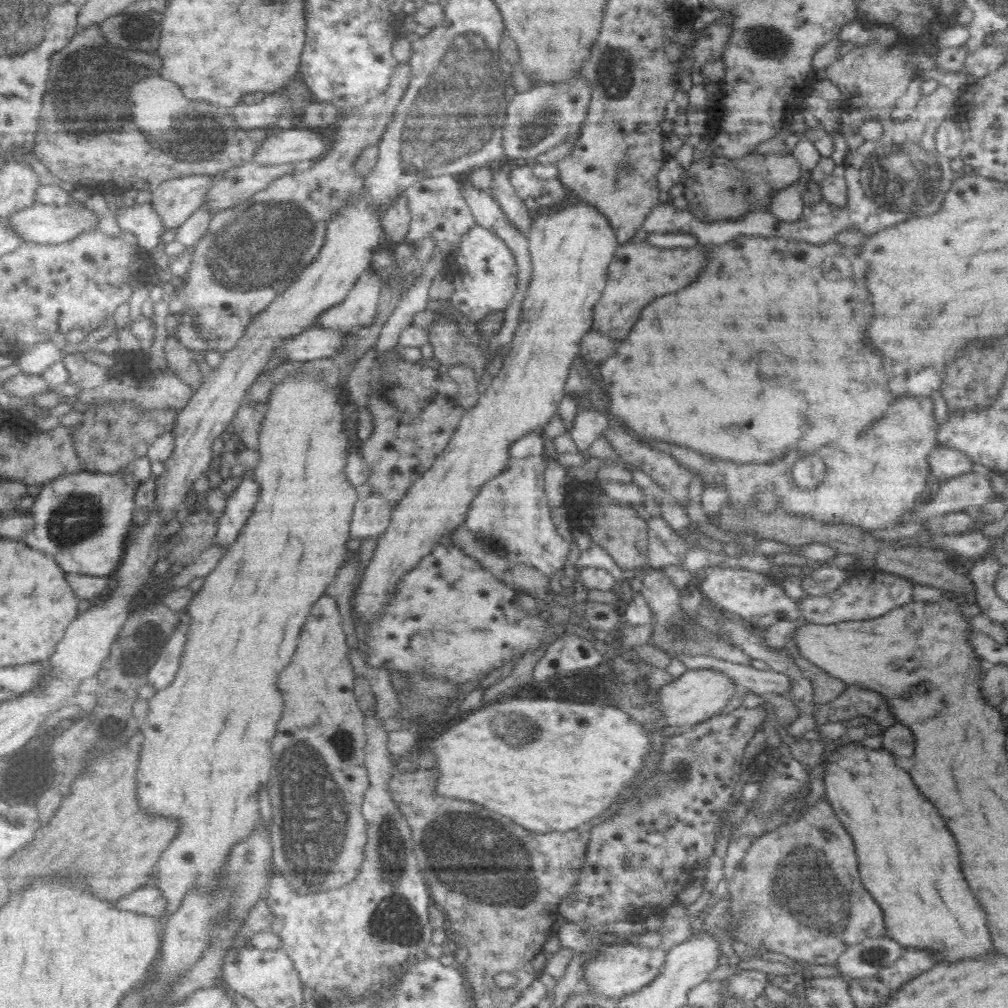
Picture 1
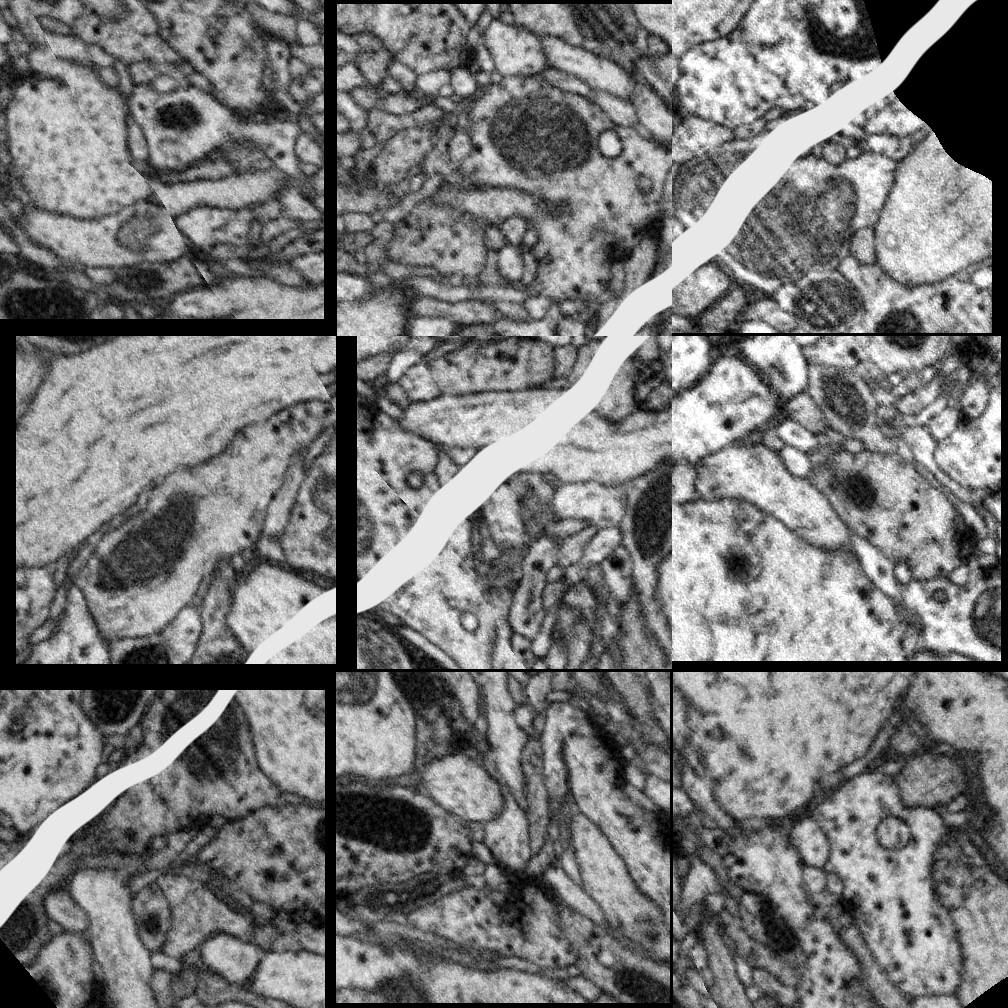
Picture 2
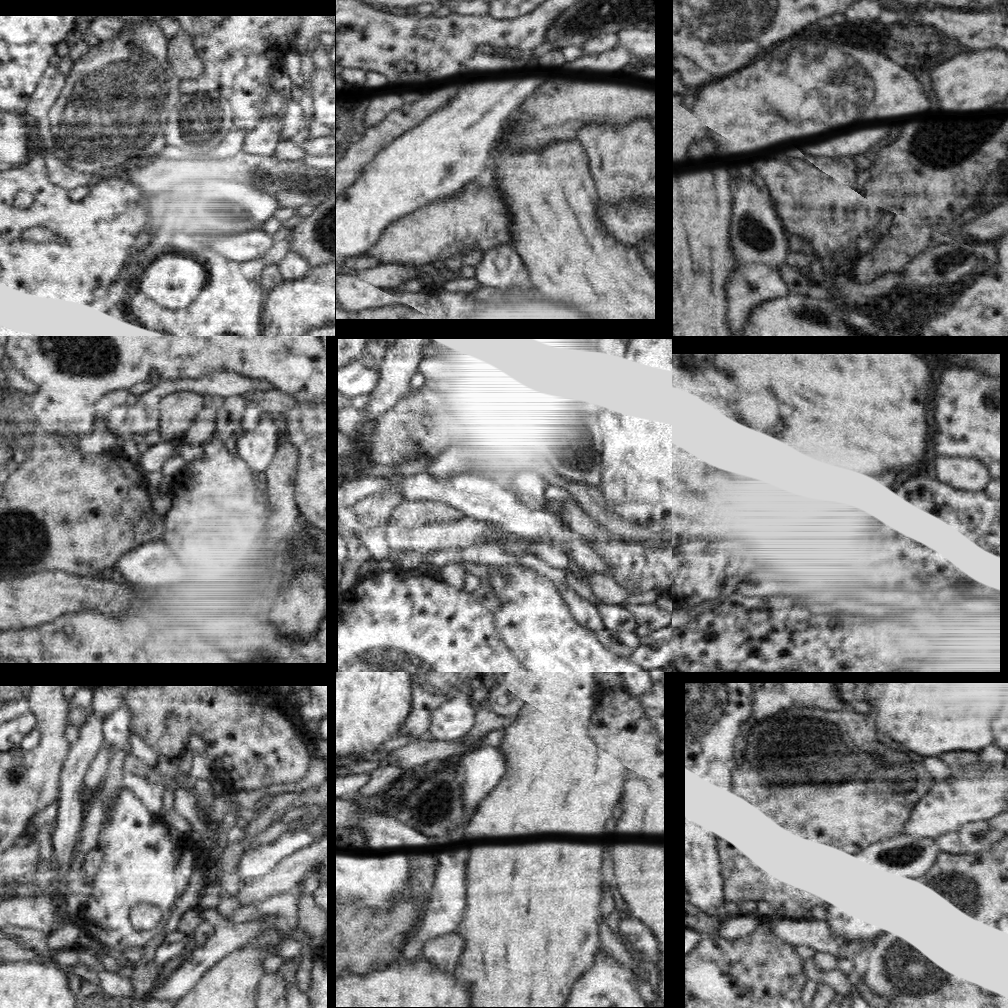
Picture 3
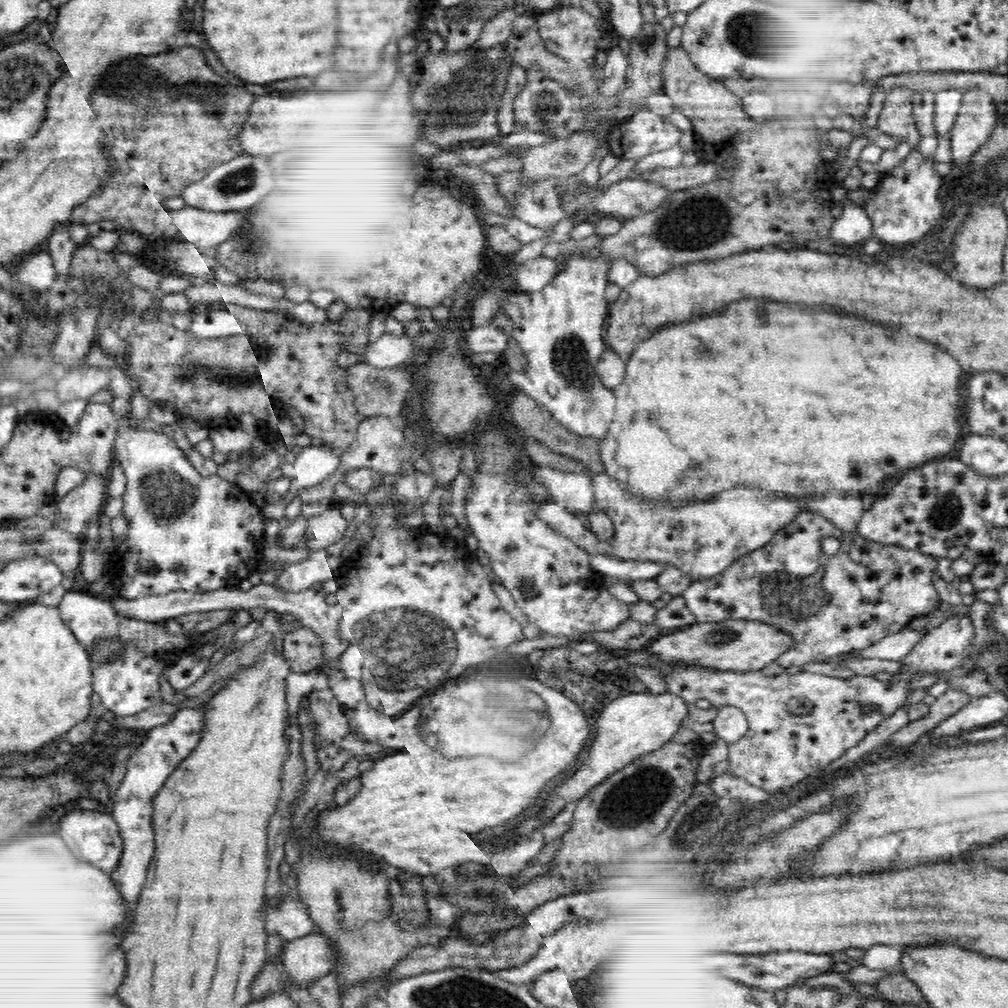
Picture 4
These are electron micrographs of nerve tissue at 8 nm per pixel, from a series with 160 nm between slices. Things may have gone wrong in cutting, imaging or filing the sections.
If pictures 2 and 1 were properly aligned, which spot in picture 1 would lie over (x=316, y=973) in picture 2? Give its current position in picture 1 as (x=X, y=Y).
(x=722, y=918)

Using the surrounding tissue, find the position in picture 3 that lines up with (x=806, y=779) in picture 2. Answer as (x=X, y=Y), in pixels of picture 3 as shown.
(x=891, y=437)

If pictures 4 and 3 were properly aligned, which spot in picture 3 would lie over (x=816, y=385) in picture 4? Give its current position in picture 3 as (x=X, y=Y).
(x=809, y=400)

